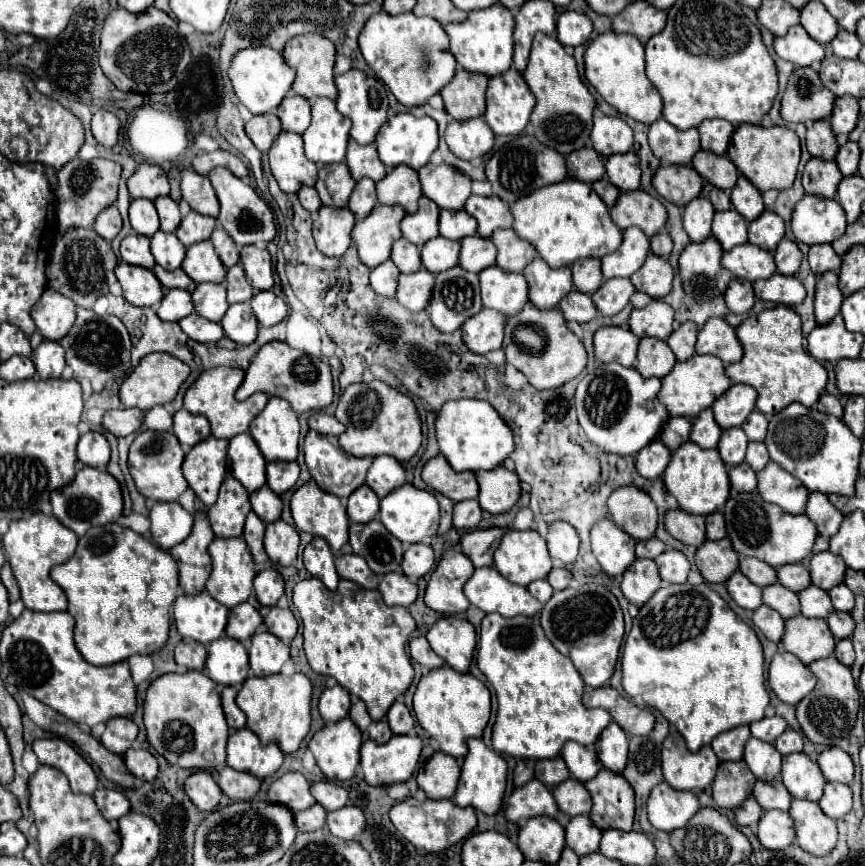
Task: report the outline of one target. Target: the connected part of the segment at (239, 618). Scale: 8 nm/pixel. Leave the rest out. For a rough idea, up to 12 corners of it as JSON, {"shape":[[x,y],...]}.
{"shape":[[249,603],[229,611],[225,633],[247,643],[263,619]]}

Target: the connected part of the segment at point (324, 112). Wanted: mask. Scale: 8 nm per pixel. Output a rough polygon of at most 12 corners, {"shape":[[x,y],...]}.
{"shape":[[313,101],[303,133],[313,163],[343,163],[351,121],[335,101]]}

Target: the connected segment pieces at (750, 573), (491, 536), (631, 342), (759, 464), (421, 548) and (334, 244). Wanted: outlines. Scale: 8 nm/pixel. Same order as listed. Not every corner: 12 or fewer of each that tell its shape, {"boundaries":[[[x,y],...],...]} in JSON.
{"boundaries":[[[741,557],[739,571],[755,585],[775,581],[775,569],[755,557]],[[501,527],[467,531],[461,551],[475,567],[493,565]],[[625,327],[595,331],[595,359],[635,365],[639,339]],[[749,443],[747,463],[761,471],[769,463],[765,443]],[[415,543],[405,551],[401,567],[419,579],[435,563],[433,549]],[[321,207],[313,221],[317,249],[341,257],[351,245],[349,209]]]}

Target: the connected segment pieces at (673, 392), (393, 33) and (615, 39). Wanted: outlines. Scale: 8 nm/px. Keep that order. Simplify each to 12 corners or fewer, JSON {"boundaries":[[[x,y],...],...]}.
{"boundaries":[[[693,355],[661,379],[669,415],[697,417],[731,387],[719,357]],[[377,13],[359,49],[407,107],[451,81],[449,37],[431,17]],[[637,37],[585,49],[585,77],[619,113],[647,125],[663,99]]]}

